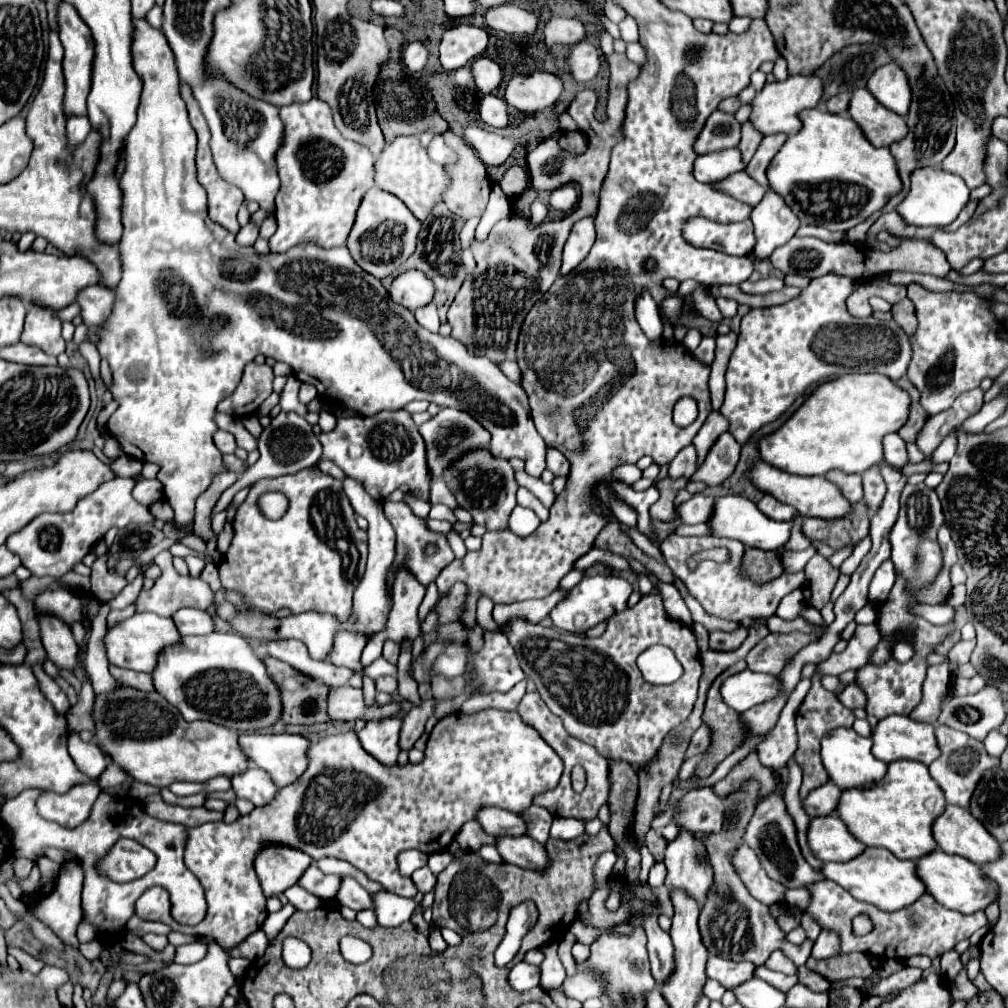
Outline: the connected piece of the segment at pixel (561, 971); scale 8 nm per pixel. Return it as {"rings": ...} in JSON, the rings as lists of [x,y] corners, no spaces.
{"rings":[[[558,941],[551,944],[543,945],[540,950],[544,953],[545,958],[541,963],[541,987],[545,991],[557,989],[566,978],[565,967],[561,963],[558,954]]]}

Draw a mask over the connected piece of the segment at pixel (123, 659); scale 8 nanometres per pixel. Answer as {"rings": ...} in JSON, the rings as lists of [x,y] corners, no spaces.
{"rings":[[[135,613],[131,619],[115,623],[111,629],[107,629],[107,635],[103,639],[107,661],[115,667],[133,669],[133,671],[145,671],[151,673],[153,665],[157,661],[157,653],[165,649],[165,645],[173,645],[181,639],[177,633],[177,627],[171,619],[155,615],[155,613]]]}

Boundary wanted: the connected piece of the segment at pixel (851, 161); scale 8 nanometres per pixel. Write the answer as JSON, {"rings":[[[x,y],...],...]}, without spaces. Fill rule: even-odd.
{"rings":[[[817,107],[801,111],[799,119],[801,129],[791,135],[771,159],[767,181],[771,191],[785,199],[803,225],[849,231],[901,191],[901,181],[889,147],[873,147],[853,119],[831,115]],[[795,187],[807,189],[807,195],[795,195]]]}

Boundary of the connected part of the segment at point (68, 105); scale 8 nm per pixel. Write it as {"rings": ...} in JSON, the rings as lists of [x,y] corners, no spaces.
{"rings":[[[59,3],[57,5],[57,31],[59,39],[65,47],[65,57],[63,57],[63,75],[65,75],[65,97],[63,97],[63,111],[65,117],[83,117],[85,111],[85,101],[91,85],[91,61],[93,61],[93,39],[89,37],[87,25],[77,17],[77,11],[69,3]]]}

